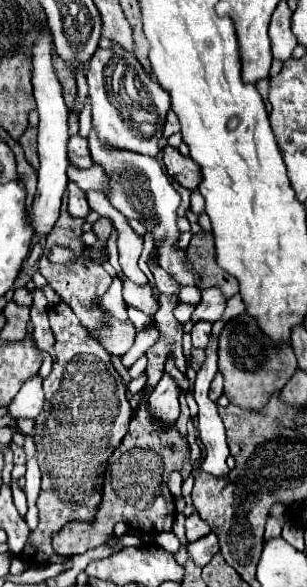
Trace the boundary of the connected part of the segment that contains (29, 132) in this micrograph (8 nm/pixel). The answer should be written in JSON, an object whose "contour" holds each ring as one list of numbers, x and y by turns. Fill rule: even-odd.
{"contour":[[28,126,24,130,24,134,18,138,18,144,24,148,24,154,26,154,26,160,38,168,38,154,36,154,36,128]]}

